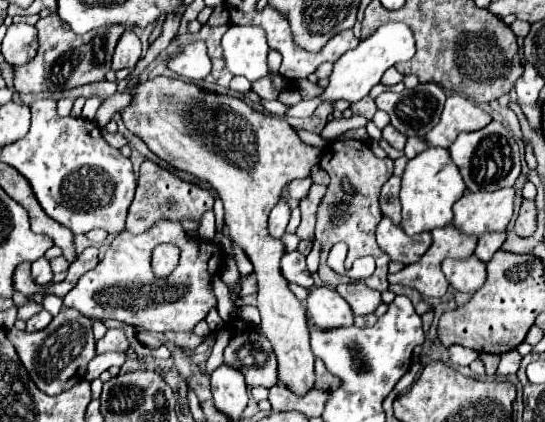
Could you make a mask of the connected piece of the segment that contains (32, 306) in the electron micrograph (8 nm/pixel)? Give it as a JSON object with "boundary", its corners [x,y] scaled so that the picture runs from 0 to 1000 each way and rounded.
{"boundary":[[[55,718],[55,720],[44,723],[33,732],[31,756],[37,756],[48,763],[61,746],[73,739],[77,732],[79,732],[77,723],[68,718]]]}

